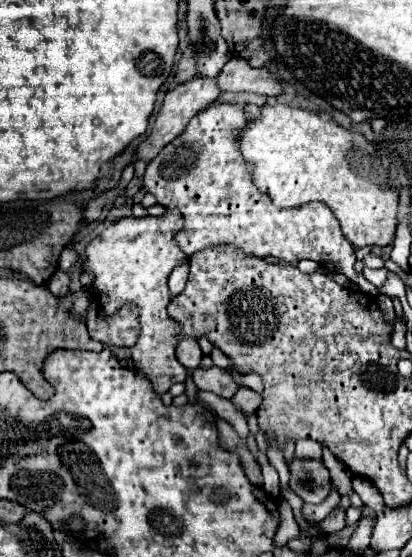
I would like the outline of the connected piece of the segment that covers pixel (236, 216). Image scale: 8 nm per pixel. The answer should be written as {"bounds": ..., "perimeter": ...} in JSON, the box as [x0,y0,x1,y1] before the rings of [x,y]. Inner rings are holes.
{"bounds":[143,104,379,296],"perimeter":[[[217,104],[193,116],[187,128],[169,142],[157,158],[153,158],[143,174],[143,190],[157,198],[157,204],[179,208],[185,218],[183,230],[177,234],[179,248],[193,256],[205,248],[231,244],[243,254],[259,258],[275,256],[289,264],[303,258],[315,260],[329,272],[341,272],[353,280],[363,294],[377,296],[379,290],[361,274],[355,274],[355,250],[345,240],[339,220],[331,208],[321,202],[307,208],[275,208],[271,198],[259,192],[251,182],[251,168],[235,146],[235,128],[245,124],[247,116],[239,104]]]}

